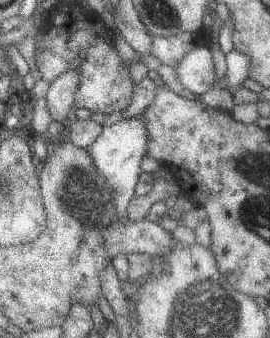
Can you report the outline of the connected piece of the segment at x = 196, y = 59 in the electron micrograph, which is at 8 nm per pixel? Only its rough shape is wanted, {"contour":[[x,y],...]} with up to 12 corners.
{"contour":[[199,43],[174,69],[196,98],[214,84],[209,45]]}

